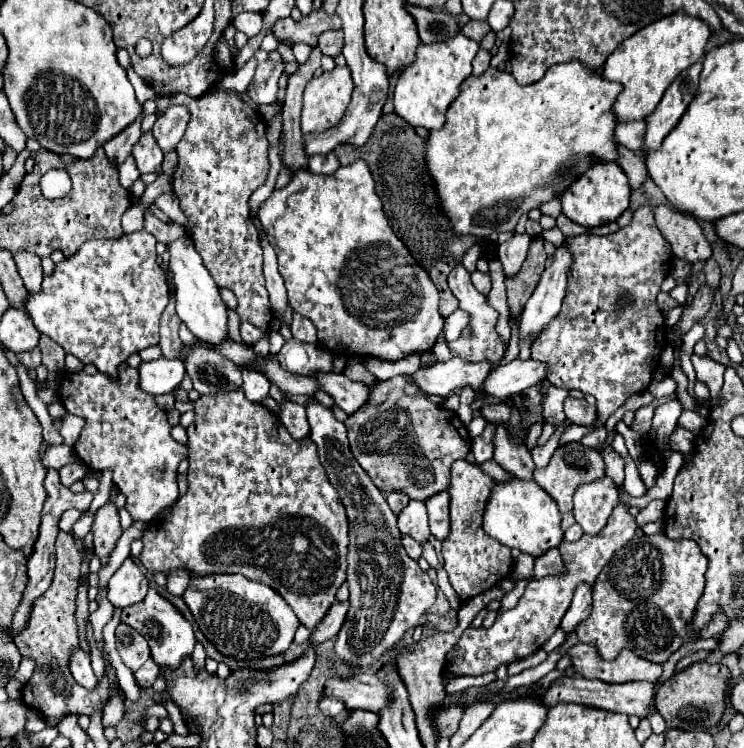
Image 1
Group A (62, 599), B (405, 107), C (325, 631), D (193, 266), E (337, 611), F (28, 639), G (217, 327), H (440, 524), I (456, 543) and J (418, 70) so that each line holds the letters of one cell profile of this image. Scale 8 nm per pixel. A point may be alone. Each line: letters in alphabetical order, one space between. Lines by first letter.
A F
B J
C E
D G
H
I

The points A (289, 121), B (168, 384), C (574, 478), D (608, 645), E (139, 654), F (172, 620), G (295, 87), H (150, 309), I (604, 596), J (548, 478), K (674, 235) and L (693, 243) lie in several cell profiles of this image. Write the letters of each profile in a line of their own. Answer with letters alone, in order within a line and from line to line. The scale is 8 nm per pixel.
A G
B
C J
D I
E
F
H
K L

